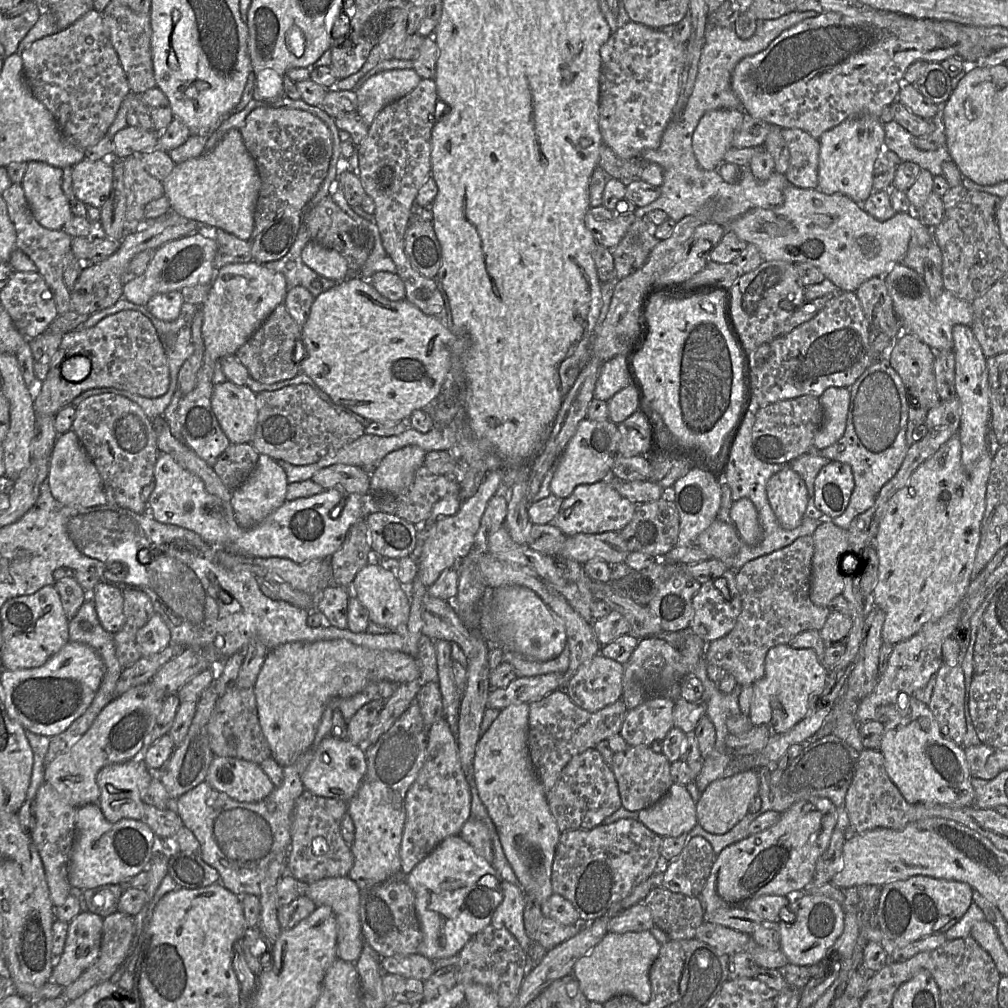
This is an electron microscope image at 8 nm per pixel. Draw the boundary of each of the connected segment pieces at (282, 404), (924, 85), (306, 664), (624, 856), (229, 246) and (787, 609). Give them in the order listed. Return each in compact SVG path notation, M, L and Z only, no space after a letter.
M307 384L286 386L256 394L257 425L252 446L259 454L294 465L317 462L364 435L364 426L345 412L338 412Z
M927 62L921 77L913 85L935 105L944 105L953 90L951 77L940 63L936 62Z
M346 640L290 642L268 650L254 693L271 757L281 767L294 763L311 747L324 711L336 700L351 697L370 683L403 683L419 677L416 658L401 652L371 650Z
M619 819L611 824L600 824L590 830L561 832L552 865L552 889L567 899L584 923L603 917L608 910L627 897L662 865L660 846L662 837L638 820Z
M216 229L211 236L216 240L217 251L214 258L215 268L228 264L252 261L251 245L249 241L240 239L232 233Z
M813 535L802 536L736 571L742 611L730 633L707 644L704 659L708 664L730 673L737 685L754 685L764 675L765 657L769 649L788 644L802 632L823 628L830 612L813 604L809 596L813 555Z

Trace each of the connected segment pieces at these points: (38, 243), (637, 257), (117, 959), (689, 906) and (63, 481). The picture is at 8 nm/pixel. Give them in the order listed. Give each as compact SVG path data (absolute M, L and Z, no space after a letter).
M12 183L1 196L6 203L9 218L16 230L16 249L22 251L36 265L37 272L44 278L53 293L58 314L70 311L71 291L64 282L63 273L66 267L66 256L71 251L73 237L63 229L47 229L37 222L21 184Z
M646 216L636 217L636 220L629 227L620 243L614 249L610 249L614 259L615 276L618 280L625 278L639 269L647 260L652 249L660 241L654 235L657 226L652 224Z
M116 911L103 918L100 952L92 965L71 985L63 988L61 997L73 1001L115 973L130 951L134 935L134 917Z
M659 886L650 891L643 903L650 911L654 926L664 931L670 940L695 938L698 927L704 922L704 909L699 897L671 892Z
M72 430L58 435L53 445L47 481L53 497L66 506L89 508L107 504L99 472Z

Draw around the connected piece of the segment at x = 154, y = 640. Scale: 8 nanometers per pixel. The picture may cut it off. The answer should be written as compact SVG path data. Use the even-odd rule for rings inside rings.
M155 613L138 630L136 643L142 656L155 654L171 644L171 632L159 614Z

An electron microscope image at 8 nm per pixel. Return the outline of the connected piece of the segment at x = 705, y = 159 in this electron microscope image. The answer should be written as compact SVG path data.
M717 109L703 115L692 136L694 156L703 169L714 170L723 163L744 115L743 110L736 109Z

